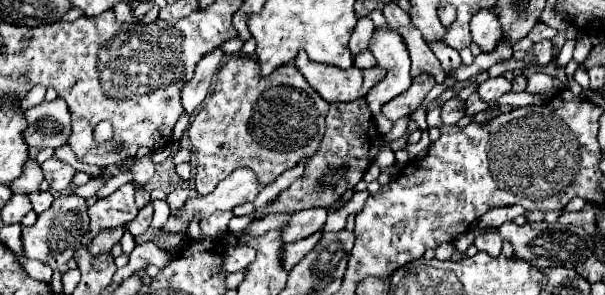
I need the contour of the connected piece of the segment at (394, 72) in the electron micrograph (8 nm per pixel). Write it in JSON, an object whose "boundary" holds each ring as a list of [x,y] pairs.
{"boundary":[[[388,27],[374,31],[368,49],[376,57],[378,67],[386,71],[386,77],[366,97],[370,109],[376,117],[380,113],[380,107],[386,101],[394,99],[396,95],[404,93],[410,87],[410,83],[412,83],[410,55],[408,55],[406,43],[402,41],[402,35]]]}

